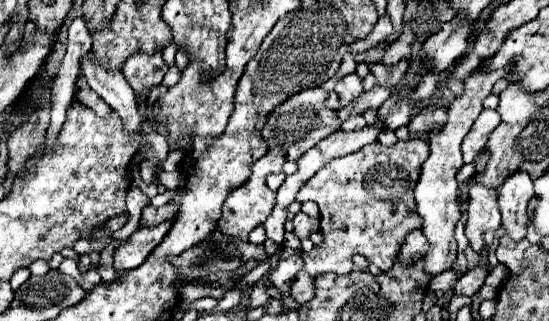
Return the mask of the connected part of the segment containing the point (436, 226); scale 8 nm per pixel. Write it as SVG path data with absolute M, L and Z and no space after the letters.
M483 62L477 70L473 70L471 76L467 76L467 80L463 80L463 94L457 96L451 102L447 122L437 132L429 134L431 154L425 160L423 168L421 168L421 176L419 176L417 188L415 188L417 212L423 218L423 232L425 232L427 240L429 240L429 244L431 244L429 252L425 254L425 272L429 272L429 274L445 272L455 262L457 240L455 240L453 232L455 232L455 226L457 226L457 222L461 218L461 210L459 210L459 204L457 204L457 180L455 180L455 174L463 166L461 142L463 142L465 134L469 132L469 128L473 126L473 122L479 116L479 112L483 110L481 102L491 94L493 84L499 78L505 78L505 74L509 74L509 68L493 72L485 64L487 62Z

